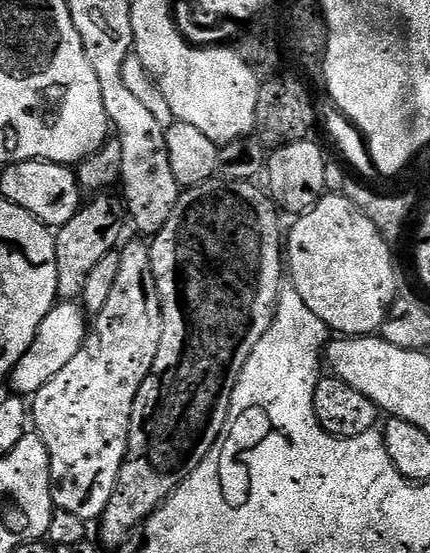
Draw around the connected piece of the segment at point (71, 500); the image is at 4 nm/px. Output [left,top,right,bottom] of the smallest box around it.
[31,241,163,523]

